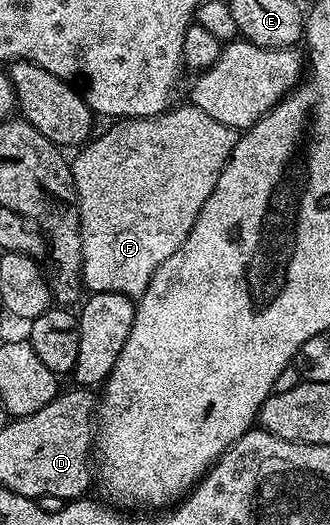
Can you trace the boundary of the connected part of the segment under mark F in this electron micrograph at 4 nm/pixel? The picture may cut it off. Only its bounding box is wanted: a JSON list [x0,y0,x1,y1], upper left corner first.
[71,106,237,295]

